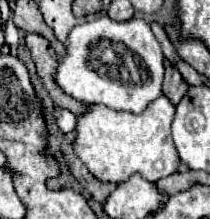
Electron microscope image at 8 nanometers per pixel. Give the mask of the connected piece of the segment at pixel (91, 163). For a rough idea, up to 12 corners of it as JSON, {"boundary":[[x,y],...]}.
{"boundary":[[87,104],[71,148],[101,182],[157,182],[179,164],[175,106]]}

